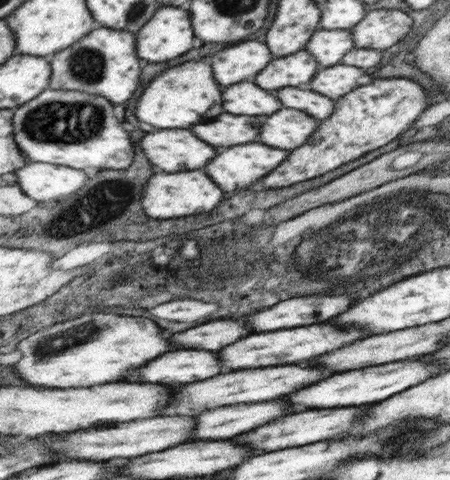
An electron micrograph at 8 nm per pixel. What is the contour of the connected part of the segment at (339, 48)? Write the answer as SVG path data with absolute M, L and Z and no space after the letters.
M319 28L313 34L310 44L310 54L322 62L322 66L340 64L340 60L356 47L356 42L350 30L326 30Z

